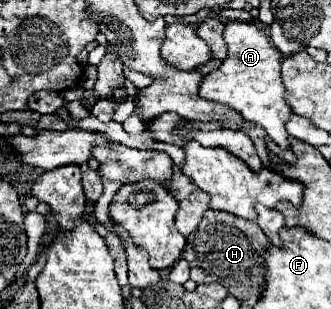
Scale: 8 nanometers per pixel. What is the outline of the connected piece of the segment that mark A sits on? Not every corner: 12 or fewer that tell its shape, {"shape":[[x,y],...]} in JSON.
{"shape":[[229,20],[227,58],[199,96],[235,108],[289,148],[279,52]]}

